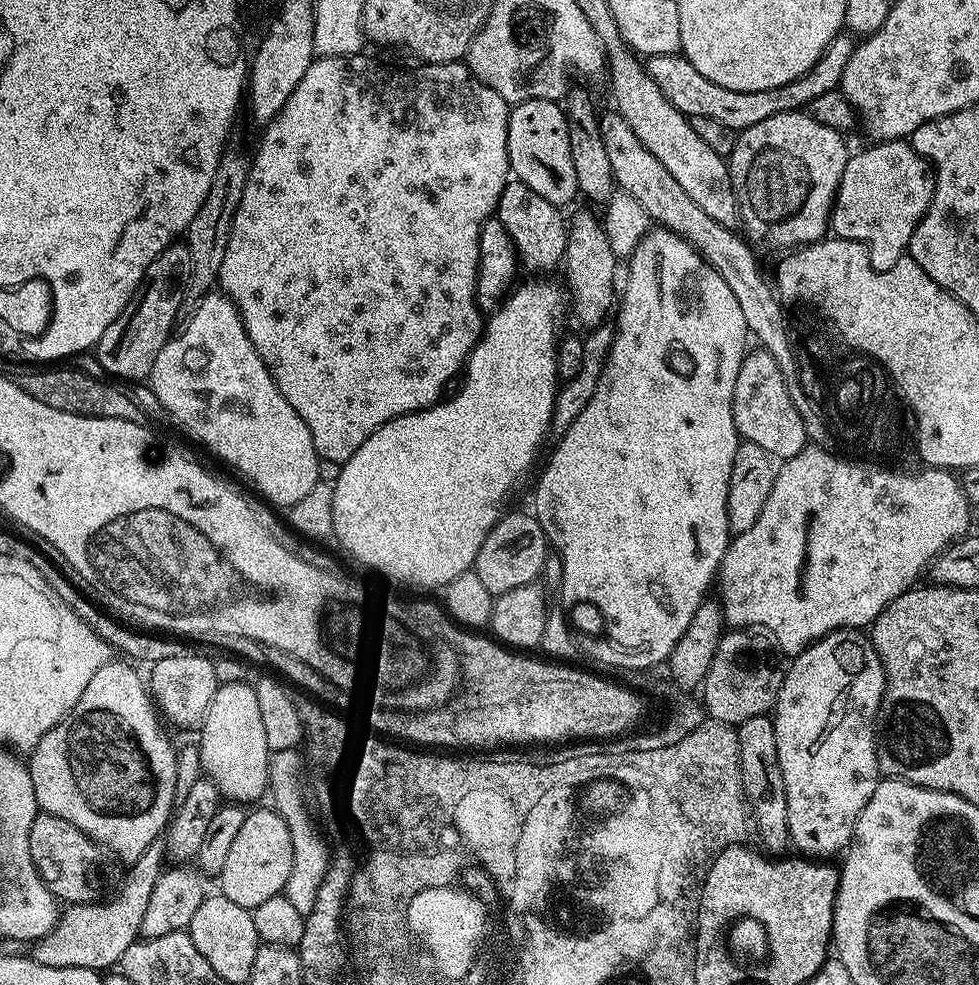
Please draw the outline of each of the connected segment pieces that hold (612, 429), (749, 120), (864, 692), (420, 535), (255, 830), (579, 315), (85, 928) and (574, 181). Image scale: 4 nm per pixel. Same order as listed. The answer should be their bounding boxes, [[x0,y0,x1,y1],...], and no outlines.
[[534,226,750,670],[646,34,854,134],[772,628,884,858],[332,278,566,590],[218,807,292,911],[562,212,618,329],[31,840,165,969],[508,100,578,206]]

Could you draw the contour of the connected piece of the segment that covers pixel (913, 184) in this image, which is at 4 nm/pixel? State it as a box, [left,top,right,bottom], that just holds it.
[830,139,936,272]

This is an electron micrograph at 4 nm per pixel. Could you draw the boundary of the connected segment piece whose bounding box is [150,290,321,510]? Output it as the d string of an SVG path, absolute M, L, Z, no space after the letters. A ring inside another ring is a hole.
M209 290L191 312L184 333L169 338L158 358L154 358L150 383L157 402L186 435L193 436L218 459L237 468L270 503L281 504L284 510L291 509L314 485L321 483L318 474L321 459L314 450L310 426L306 426L298 410L282 398L282 390L278 390L266 362L262 362L258 350L254 350L240 311L229 296L219 290Z

